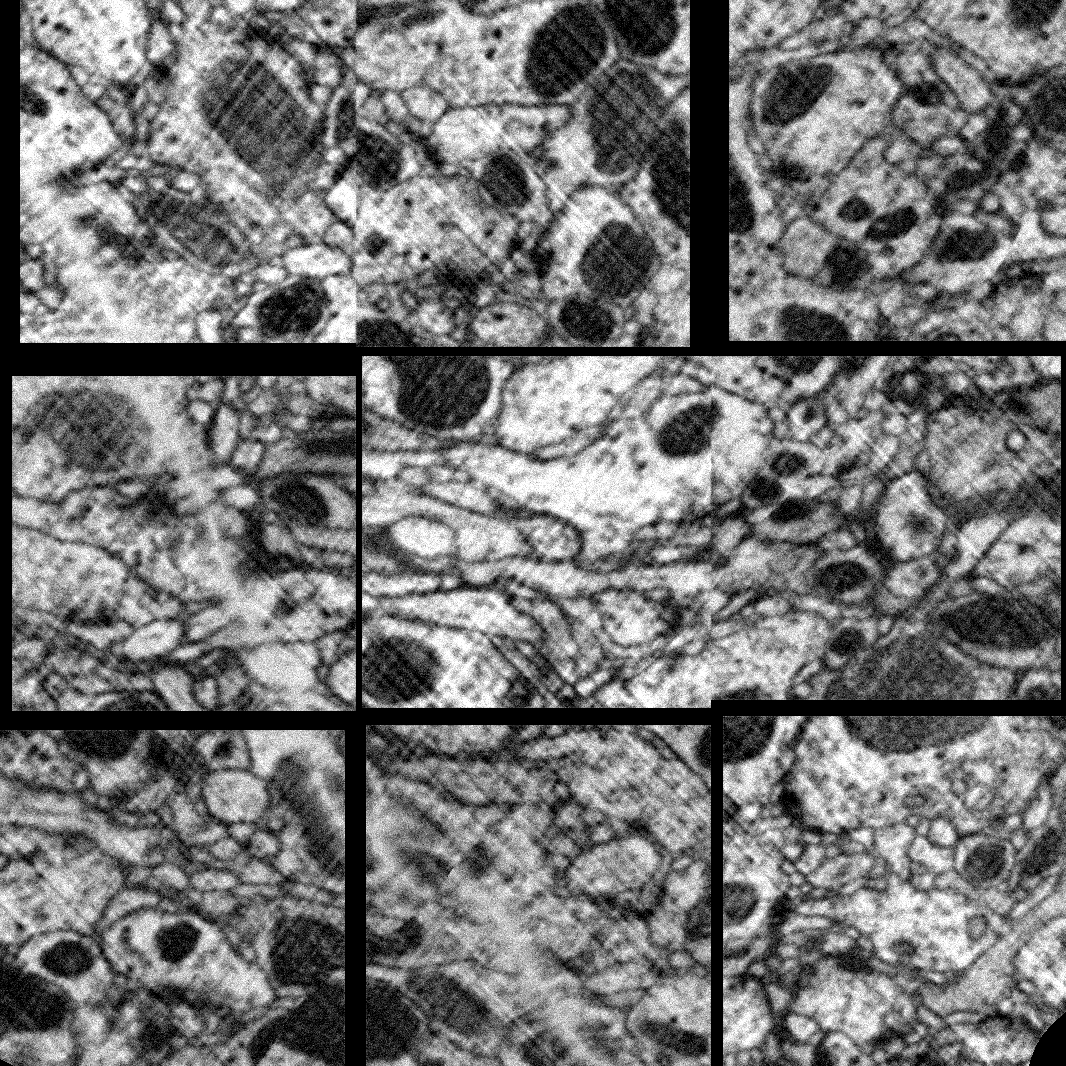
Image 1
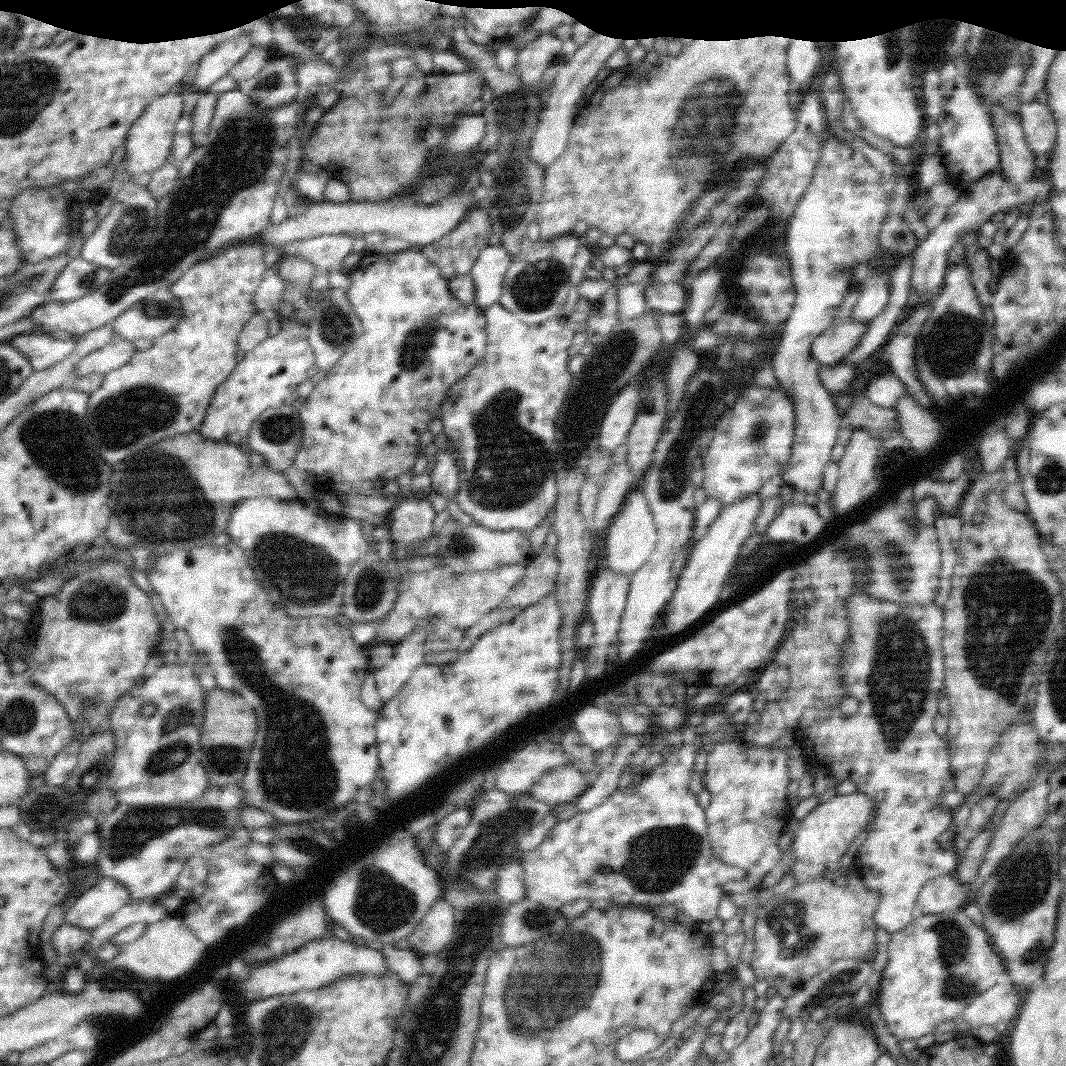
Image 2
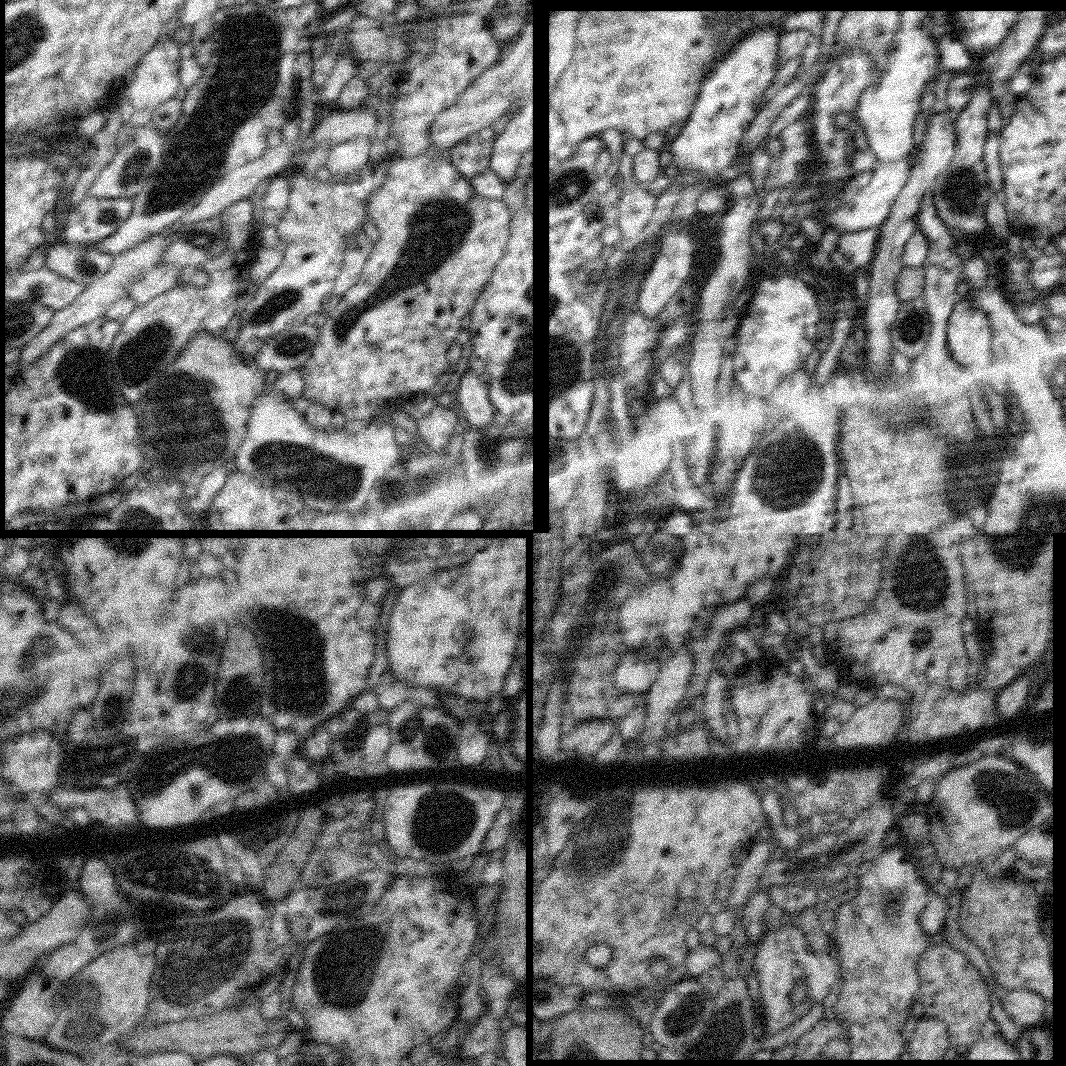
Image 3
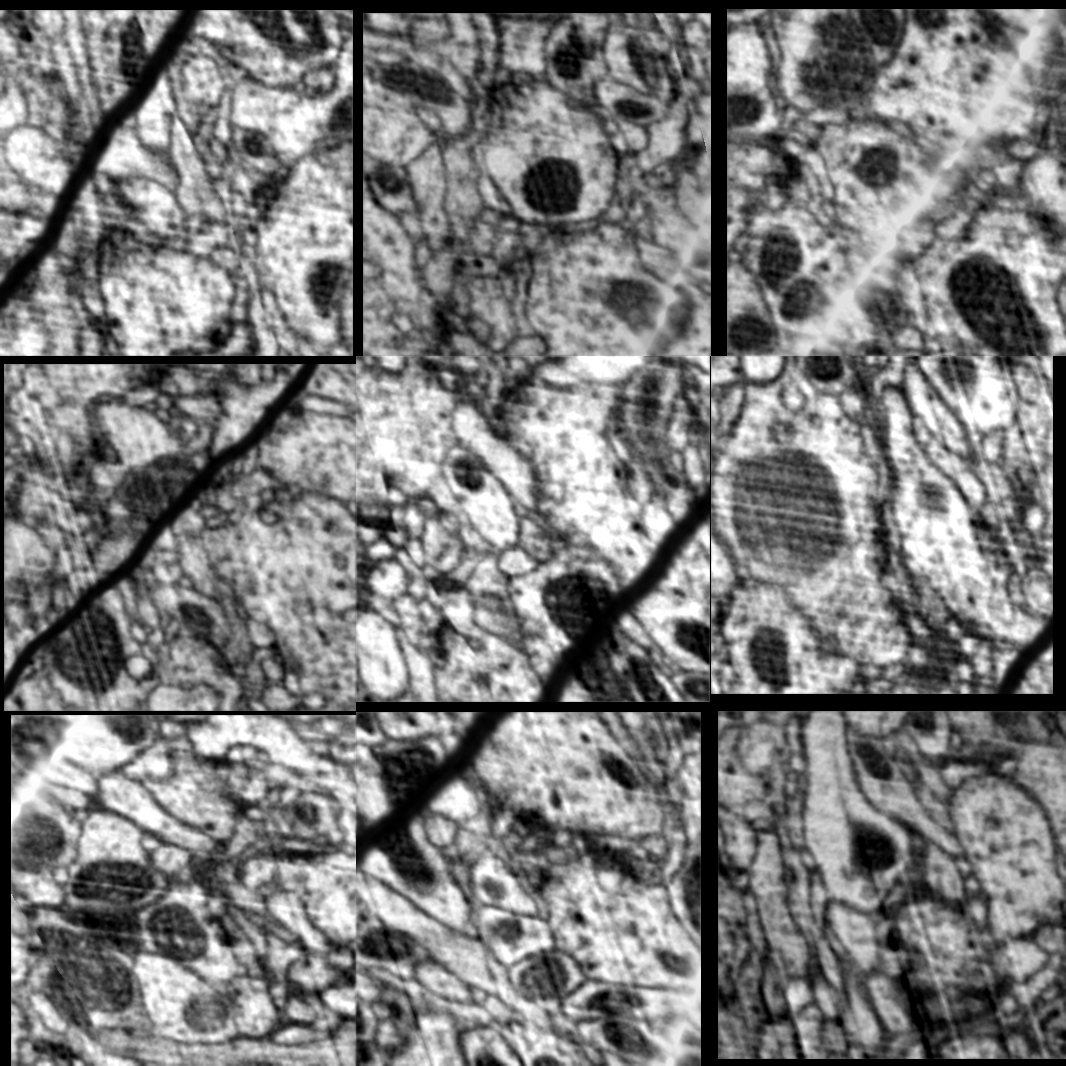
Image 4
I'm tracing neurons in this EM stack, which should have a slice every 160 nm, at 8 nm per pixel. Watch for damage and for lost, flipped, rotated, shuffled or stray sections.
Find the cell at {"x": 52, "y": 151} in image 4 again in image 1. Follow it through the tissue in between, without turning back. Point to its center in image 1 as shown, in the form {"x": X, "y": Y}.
{"x": 425, "y": 537}

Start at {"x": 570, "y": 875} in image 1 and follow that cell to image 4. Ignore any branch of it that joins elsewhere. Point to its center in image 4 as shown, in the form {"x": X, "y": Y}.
{"x": 139, "y": 436}

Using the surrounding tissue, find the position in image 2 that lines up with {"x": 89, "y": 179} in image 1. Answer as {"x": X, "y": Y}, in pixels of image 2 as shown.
{"x": 524, "y": 40}

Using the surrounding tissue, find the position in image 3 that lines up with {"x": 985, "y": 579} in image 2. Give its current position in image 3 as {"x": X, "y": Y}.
{"x": 1028, "y": 484}

